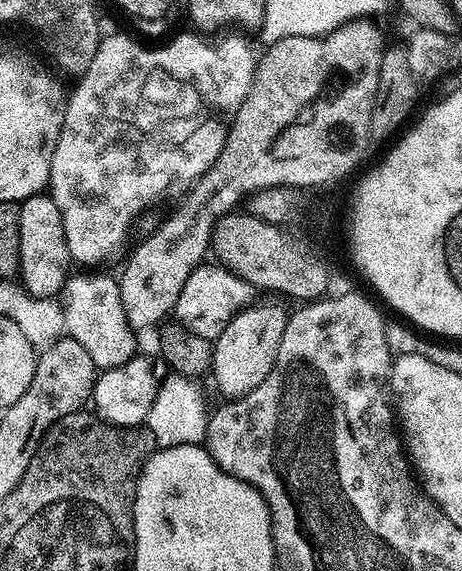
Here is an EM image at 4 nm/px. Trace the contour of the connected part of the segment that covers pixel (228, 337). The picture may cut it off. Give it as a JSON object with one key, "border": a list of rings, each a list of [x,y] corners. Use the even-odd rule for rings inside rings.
{"border":[[[266,296],[259,306],[250,304],[239,311],[234,319],[220,332],[214,343],[214,368],[212,379],[218,385],[218,390],[223,394],[223,399],[233,400],[242,398],[256,384],[264,381],[264,376],[272,372],[276,352],[280,348],[280,340],[284,336],[284,328],[288,317],[287,303],[278,296]]]}

